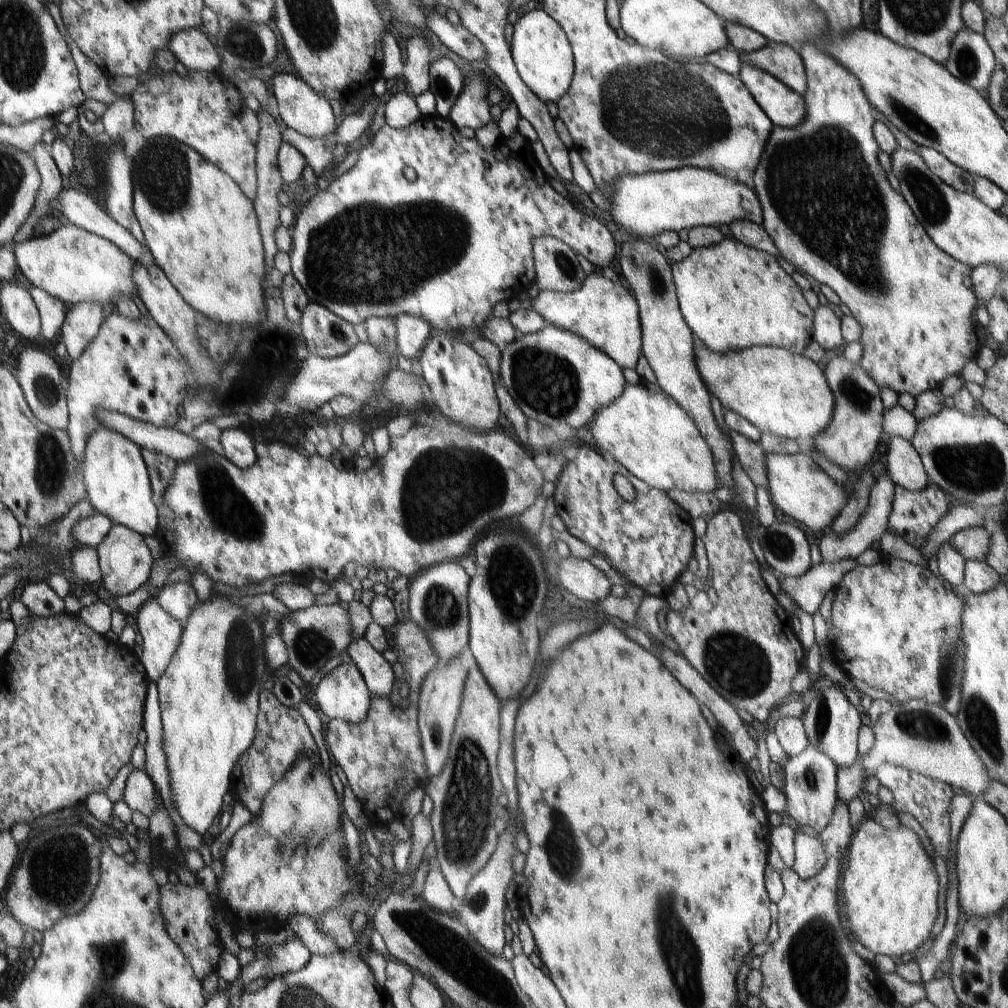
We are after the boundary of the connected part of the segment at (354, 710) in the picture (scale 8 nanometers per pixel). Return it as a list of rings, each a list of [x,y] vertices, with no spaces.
[[[347,662],[324,676],[315,690],[316,702],[326,717],[356,724],[366,720],[371,696],[358,667]]]

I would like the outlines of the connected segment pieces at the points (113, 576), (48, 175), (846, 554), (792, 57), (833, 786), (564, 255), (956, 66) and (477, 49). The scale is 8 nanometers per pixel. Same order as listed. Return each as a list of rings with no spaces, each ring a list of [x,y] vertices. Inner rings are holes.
[[[114,524],[104,540],[96,547],[101,570],[100,586],[105,598],[112,602],[116,596],[124,596],[136,592],[140,586],[148,582],[153,563],[150,549],[145,537],[126,526]]]
[[[37,143],[33,145],[33,149],[29,152],[30,156],[36,160],[36,166],[41,176],[41,187],[36,194],[36,201],[38,206],[30,210],[28,215],[28,224],[38,224],[42,214],[46,214],[48,206],[50,206],[50,200],[58,198],[58,194],[62,192],[62,175],[52,156],[48,151],[48,147],[43,143]]]
[[[884,474],[874,484],[868,508],[866,508],[866,512],[862,514],[862,517],[856,522],[856,526],[852,530],[844,532],[844,534],[834,534],[831,530],[822,534],[820,540],[817,542],[822,562],[836,564],[836,562],[842,562],[842,560],[858,560],[858,557],[870,549],[870,546],[874,542],[878,542],[882,538],[882,535],[887,531],[888,517],[890,516],[894,496],[894,486],[894,482]]]
[[[769,41],[764,48],[750,54],[740,53],[739,56],[741,62],[768,72],[796,94],[803,96],[806,92],[806,70],[795,47]]]
[[[809,744],[803,753],[788,758],[783,771],[784,782],[780,789],[786,796],[784,816],[788,822],[793,826],[810,826],[818,834],[824,832],[824,828],[832,820],[838,800],[836,764],[832,764],[832,760],[826,754]]]
[[[551,236],[532,240],[535,283],[539,290],[574,292],[586,280],[576,253],[568,244]]]
[[[964,27],[952,40],[946,70],[977,91],[986,90],[996,66],[996,57],[983,34]]]
[[[426,8],[426,26],[436,34],[445,50],[456,53],[464,60],[486,62],[484,46],[462,24],[453,25],[434,8]]]

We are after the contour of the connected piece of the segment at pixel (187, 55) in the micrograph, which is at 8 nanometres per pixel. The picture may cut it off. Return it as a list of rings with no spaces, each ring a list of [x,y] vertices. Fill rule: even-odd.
[[[200,28],[184,29],[172,34],[166,47],[187,70],[220,72],[220,55]]]

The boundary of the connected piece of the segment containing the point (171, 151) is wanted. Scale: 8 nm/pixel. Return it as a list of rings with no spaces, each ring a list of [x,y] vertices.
[[[169,137],[145,140],[144,146],[142,146],[139,154],[132,162],[131,176],[133,182],[133,209],[142,228],[145,244],[152,253],[155,264],[158,264],[158,268],[164,272],[172,286],[180,292],[180,296],[184,298],[186,304],[191,306],[196,312],[201,312],[209,320],[214,320],[214,322],[219,324],[228,326],[232,324],[240,324],[242,326],[256,326],[256,324],[260,324],[266,318],[263,285],[267,282],[268,276],[266,274],[264,249],[262,248],[263,240],[253,202],[244,196],[244,192],[242,192],[241,188],[238,188],[238,184],[226,172],[222,172],[218,166],[214,166],[204,156],[200,156],[196,150],[192,150],[186,144]]]

